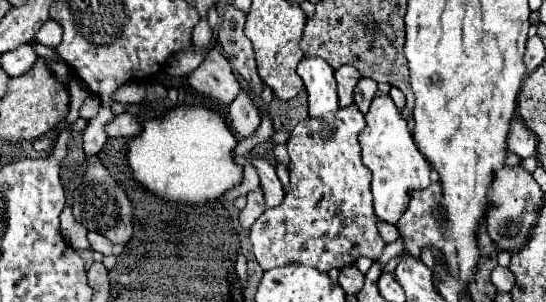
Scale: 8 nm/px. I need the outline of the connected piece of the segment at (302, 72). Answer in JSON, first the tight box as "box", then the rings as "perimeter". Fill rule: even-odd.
{"box":[297,55,339,119],"perimeter":[[[305,55],[297,65],[297,75],[305,83],[309,95],[309,115],[313,119],[319,119],[325,113],[333,113],[339,109],[333,67],[325,59]]]}

